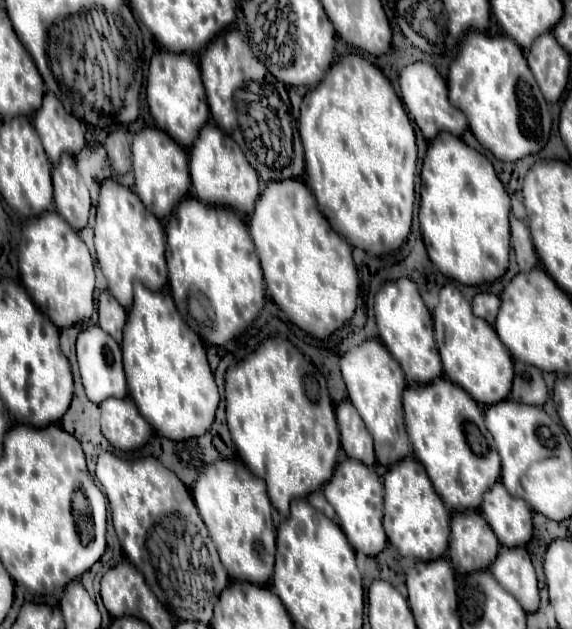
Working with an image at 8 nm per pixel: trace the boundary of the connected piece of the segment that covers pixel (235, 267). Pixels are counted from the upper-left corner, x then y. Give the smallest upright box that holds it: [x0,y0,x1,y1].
[165,197,265,345]

